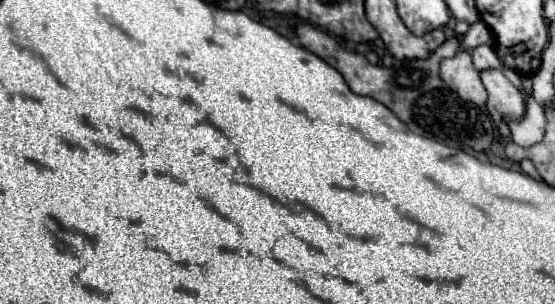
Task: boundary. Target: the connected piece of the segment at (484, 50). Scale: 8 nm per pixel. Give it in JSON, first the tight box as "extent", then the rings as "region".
{"extent":[472,46,502,72],"region":[[[478,46],[472,50],[472,58],[474,58],[474,68],[478,72],[482,70],[490,70],[490,68],[502,68],[496,50],[492,46]]]}

